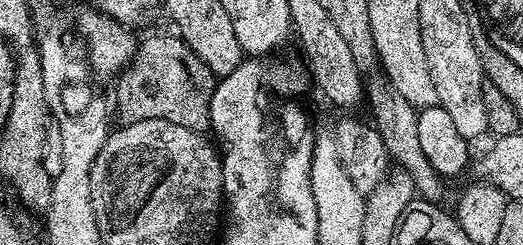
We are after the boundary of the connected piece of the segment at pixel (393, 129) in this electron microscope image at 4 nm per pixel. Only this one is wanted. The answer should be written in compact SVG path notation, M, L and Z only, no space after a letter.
M375 72L368 78L368 96L370 92L370 110L374 113L373 125L379 136L384 140L384 148L387 155L398 164L397 169L406 174L412 180L414 193L419 199L435 204L441 203L446 194L446 186L443 175L428 164L428 156L420 148L420 139L416 136L416 124L418 123L418 110L409 106L396 91L390 87L385 74Z

